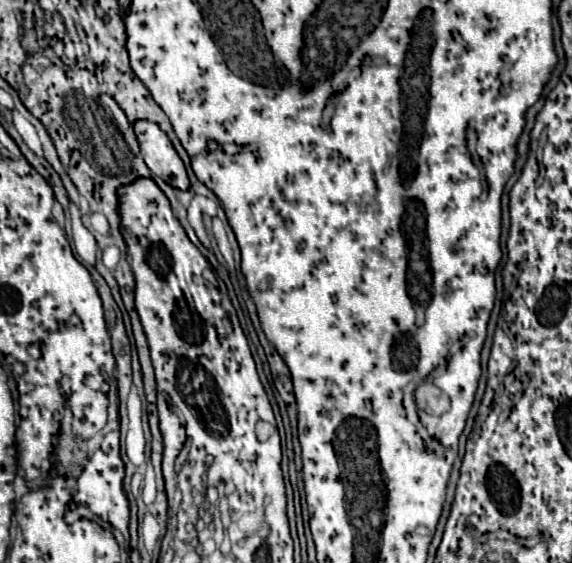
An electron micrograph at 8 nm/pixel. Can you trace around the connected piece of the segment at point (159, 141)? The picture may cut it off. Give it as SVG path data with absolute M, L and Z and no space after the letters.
M136 120L134 132L146 166L156 176L160 176L166 184L180 190L188 190L190 182L188 182L184 162L180 160L168 136L158 128L158 124L150 120Z

